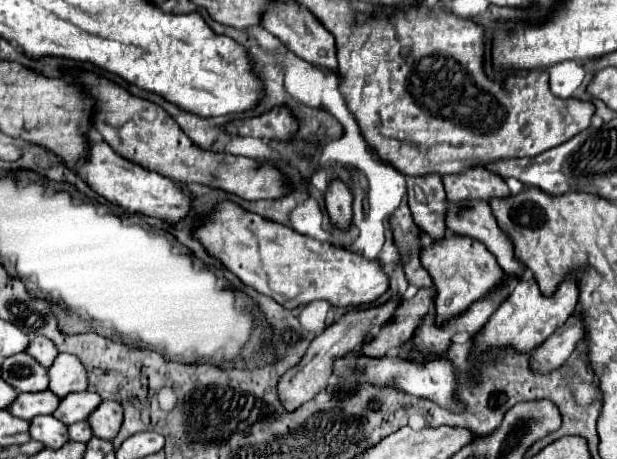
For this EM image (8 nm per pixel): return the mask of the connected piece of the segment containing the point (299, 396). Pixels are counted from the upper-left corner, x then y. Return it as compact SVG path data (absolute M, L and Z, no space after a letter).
M394 295L390 297L386 303L382 305L370 305L370 307L356 307L356 309L350 309L348 313L344 313L336 323L332 323L330 327L326 327L306 349L304 357L300 359L298 365L290 367L282 379L280 379L280 385L278 385L278 391L280 391L280 399L284 401L286 409L292 411L296 407L300 407L302 403L314 399L320 391L326 389L328 385L328 379L332 377L332 363L334 359L358 349L358 345L362 345L362 339L364 335L368 335L374 327L380 327L386 319L390 319L394 315L394 311L398 309L400 305L400 297Z

